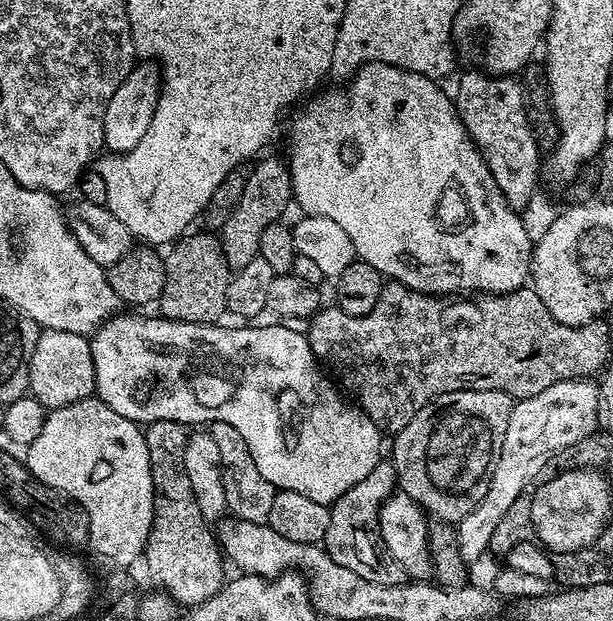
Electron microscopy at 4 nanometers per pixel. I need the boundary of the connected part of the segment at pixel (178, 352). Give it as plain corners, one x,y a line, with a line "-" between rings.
119,312
108,318
89,338
93,352
93,364
95,365
95,394
99,401
105,403
109,408
113,408
113,412
117,412
117,416
125,416
125,420
133,420
140,424
156,422
157,420
173,420
188,428
202,427
199,426
202,422
224,422
224,427
231,427
237,432
241,432
245,444
250,450
250,457
253,460
255,457
254,473
262,477
268,486
274,487
279,492
287,490
288,495
308,497
310,500
315,500
328,507
345,492
349,492
349,488
353,488
353,484
365,480
365,476
369,476
369,472
373,472
373,468
381,461
381,454
379,454
381,431
376,428
369,415
364,414
358,406
348,401
338,389
335,391
331,387
332,379
321,369
320,363
311,350
311,345
307,342
306,333
302,329
292,328
287,324
275,324
279,326
253,326
257,324
223,326
224,324
204,324
202,322
175,322
171,318
162,316
146,318
143,315
146,313
143,312
123,313

